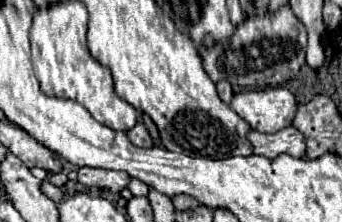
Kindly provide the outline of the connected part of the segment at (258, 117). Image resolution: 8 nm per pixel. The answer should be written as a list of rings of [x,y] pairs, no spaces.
[[[285,86],[239,92],[229,106],[259,132],[277,132],[291,126],[297,112],[295,96]]]

